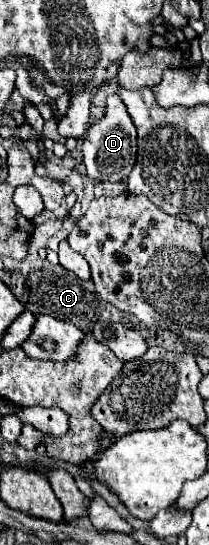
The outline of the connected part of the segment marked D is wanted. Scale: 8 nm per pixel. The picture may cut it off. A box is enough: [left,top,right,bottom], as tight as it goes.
[82,94,136,182]

